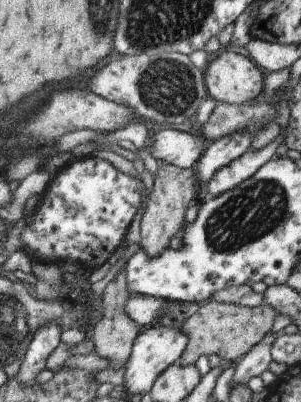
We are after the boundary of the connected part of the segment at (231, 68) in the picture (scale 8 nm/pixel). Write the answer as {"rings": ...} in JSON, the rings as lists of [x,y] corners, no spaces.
{"rings":[[[221,49],[209,59],[203,69],[207,95],[213,101],[245,105],[259,99],[263,91],[263,71],[243,53],[235,49]]]}

